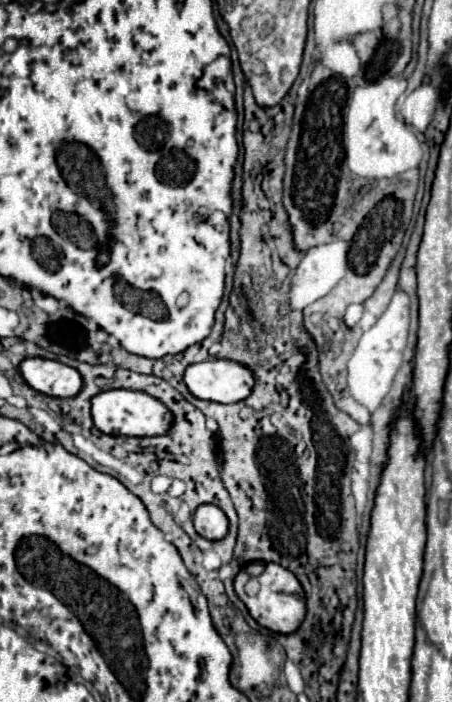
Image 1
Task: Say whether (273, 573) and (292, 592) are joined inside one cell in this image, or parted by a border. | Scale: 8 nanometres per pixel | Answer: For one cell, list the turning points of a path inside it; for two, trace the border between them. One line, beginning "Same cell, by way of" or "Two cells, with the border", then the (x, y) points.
Same cell, by way of (277, 569)

